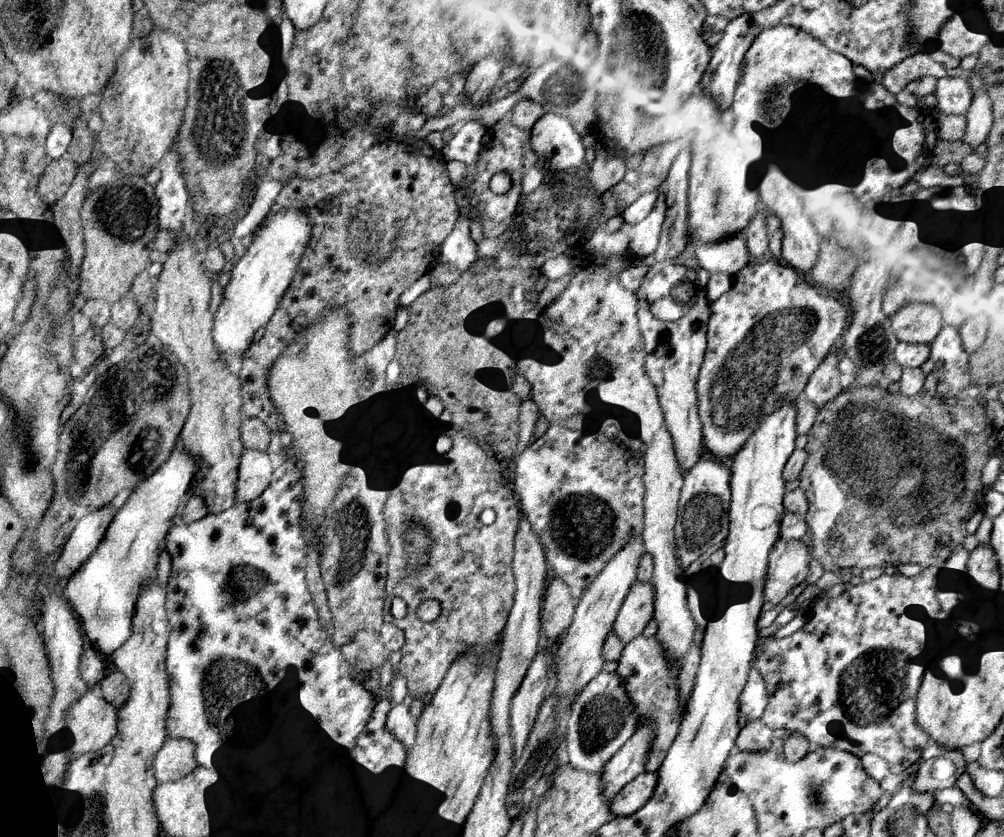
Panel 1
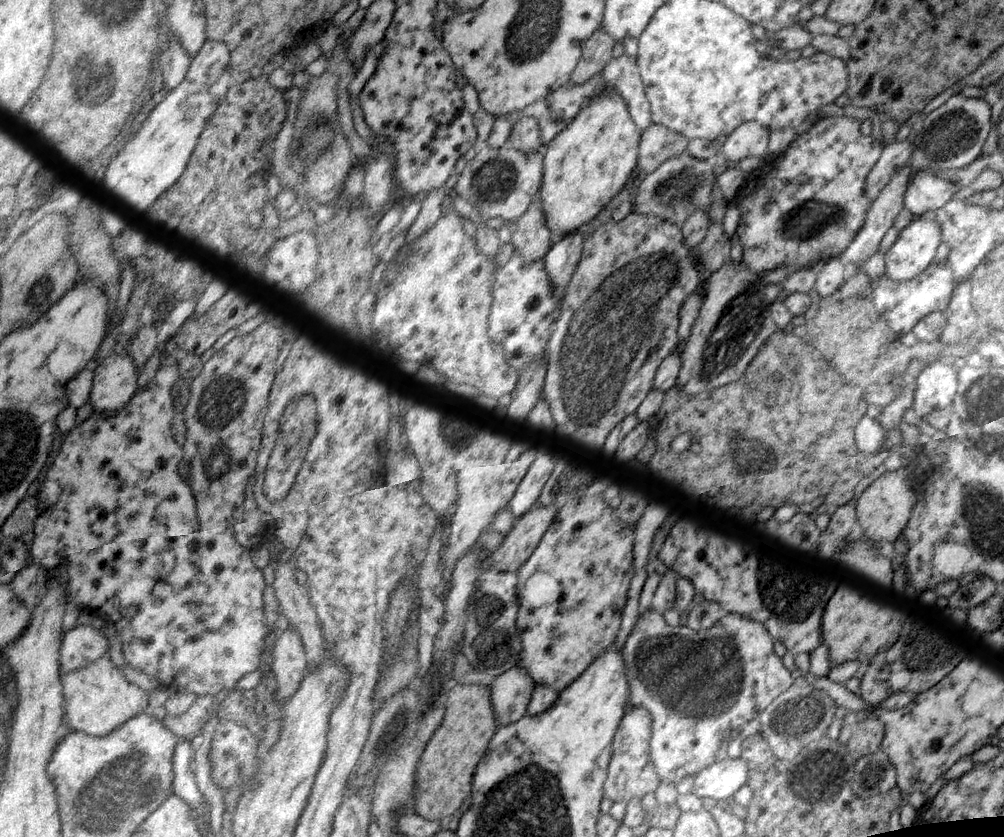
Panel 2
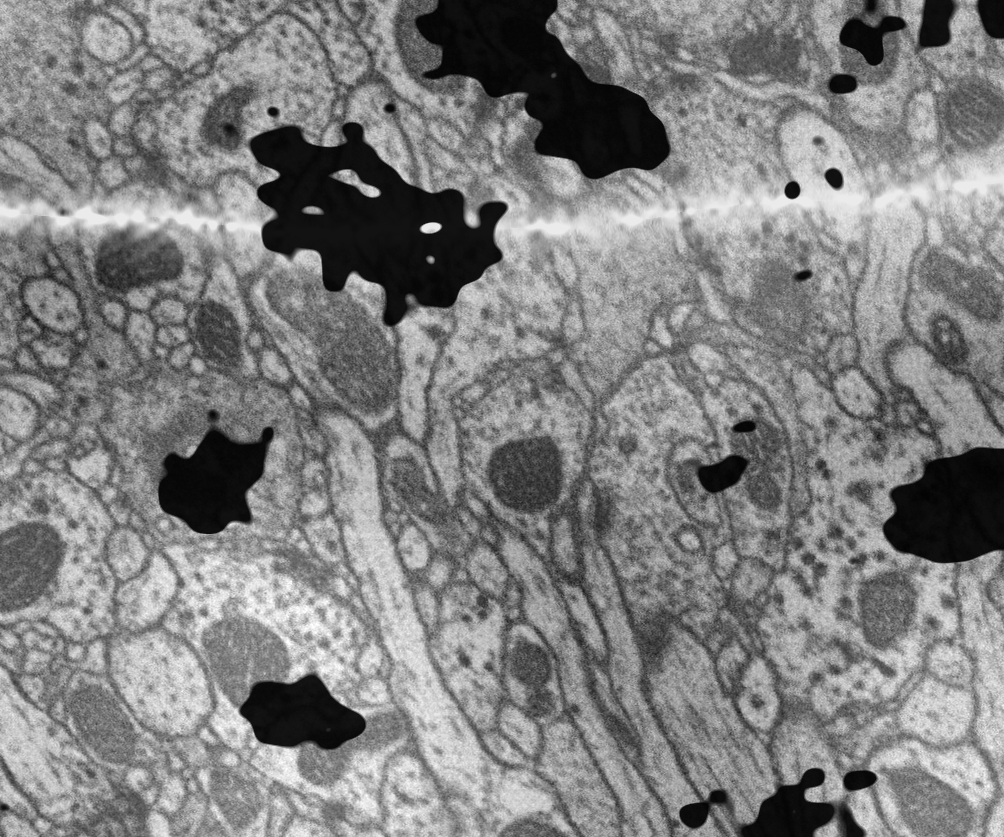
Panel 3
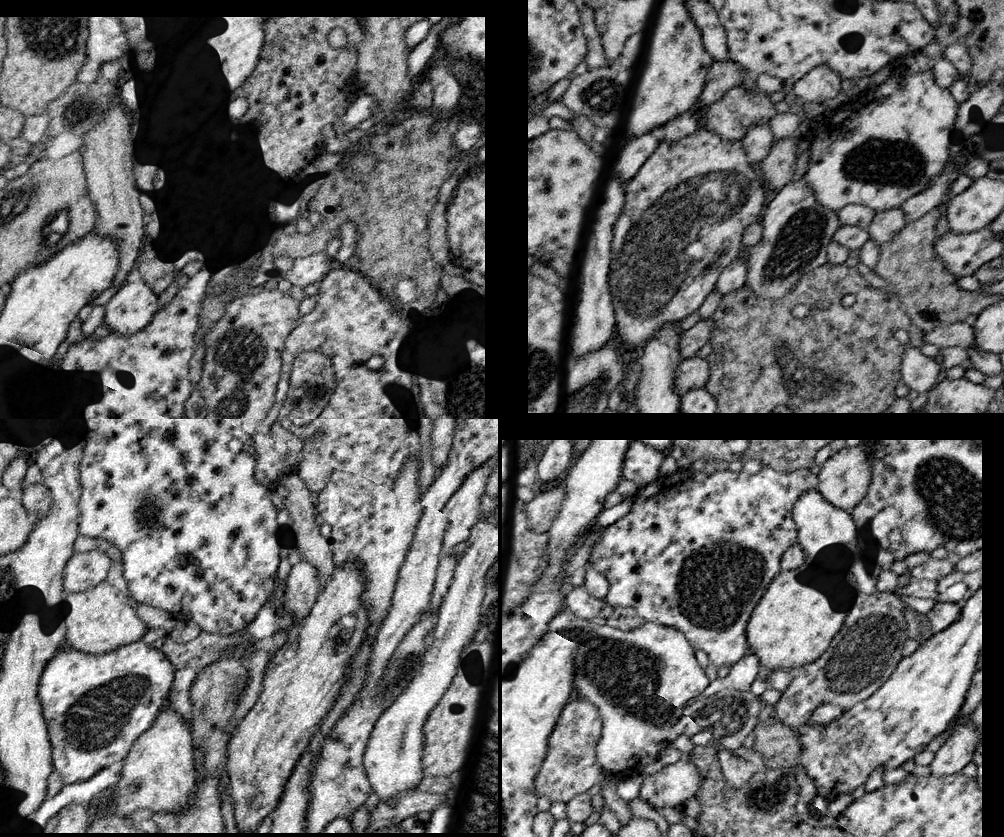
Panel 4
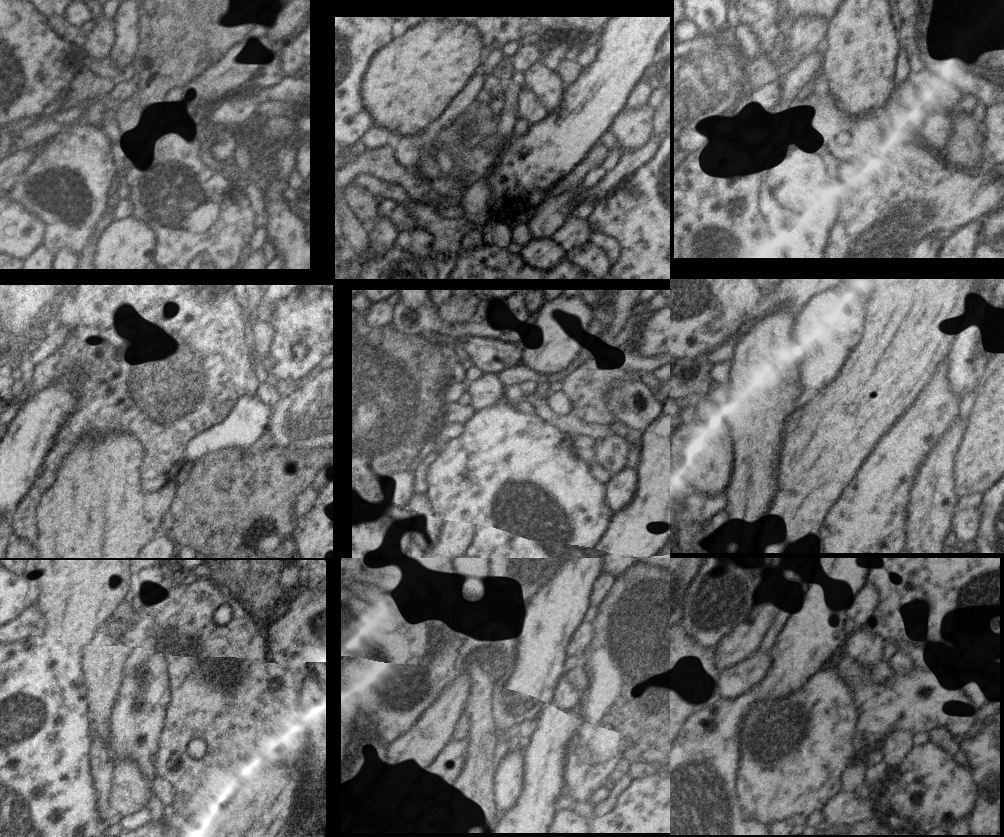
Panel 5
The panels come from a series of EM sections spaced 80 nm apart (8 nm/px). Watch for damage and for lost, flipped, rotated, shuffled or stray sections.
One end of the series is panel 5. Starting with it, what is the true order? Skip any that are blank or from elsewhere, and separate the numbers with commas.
5, 1, 3, 4, 2

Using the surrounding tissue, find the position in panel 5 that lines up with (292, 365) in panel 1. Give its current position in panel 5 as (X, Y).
(66, 502)

